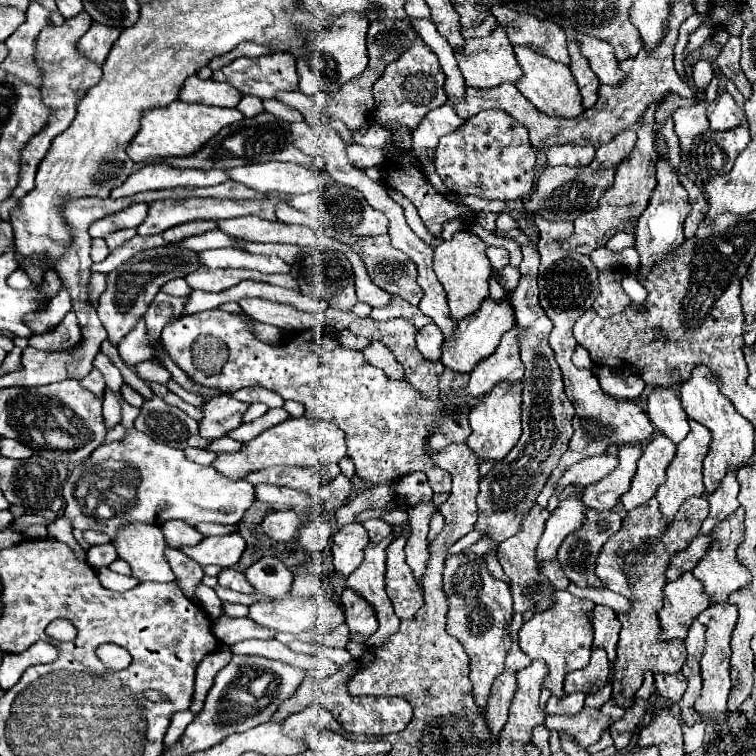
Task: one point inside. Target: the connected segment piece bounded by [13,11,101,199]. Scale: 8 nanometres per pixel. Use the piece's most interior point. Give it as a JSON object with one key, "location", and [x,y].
{"location":[66,71]}

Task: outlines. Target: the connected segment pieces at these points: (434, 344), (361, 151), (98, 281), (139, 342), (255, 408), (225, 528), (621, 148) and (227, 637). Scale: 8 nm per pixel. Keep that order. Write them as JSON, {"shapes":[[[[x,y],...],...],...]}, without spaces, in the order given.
{"shapes":[[[[435,323],[425,325],[417,331],[417,349],[425,359],[439,361],[439,347],[443,345],[443,333]]],[[[351,143],[347,147],[347,157],[359,169],[377,167],[385,161],[385,155],[383,155],[381,149],[369,149],[369,147],[363,147],[363,145],[357,145],[357,143]]],[[[93,273],[91,275],[91,301],[95,301],[105,289],[107,289],[107,275],[105,273]]],[[[139,321],[139,325],[135,325],[135,329],[127,337],[123,337],[117,349],[127,365],[139,365],[141,361],[147,361],[153,349],[147,345],[145,321]]],[[[253,403],[253,405],[249,405],[249,409],[247,409],[247,413],[243,415],[243,423],[251,423],[251,421],[255,421],[255,419],[259,419],[261,415],[265,415],[267,413],[267,405],[263,405],[263,403]]],[[[197,523],[195,529],[199,529],[201,535],[221,536],[237,532],[238,525],[217,525],[217,523]]],[[[625,129],[617,133],[609,143],[601,143],[595,159],[591,161],[591,169],[603,169],[603,167],[617,167],[629,153],[631,147],[635,145],[637,135],[633,129]]],[[[221,615],[219,619],[215,619],[215,637],[219,637],[223,645],[233,645],[249,639],[273,639],[275,631],[259,627],[259,624],[251,621],[249,617],[231,619]]]]}

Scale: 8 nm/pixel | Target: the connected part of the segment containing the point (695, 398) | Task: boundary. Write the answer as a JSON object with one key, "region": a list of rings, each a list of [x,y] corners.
{"region":[[[699,365],[697,369],[693,369],[691,381],[681,385],[679,397],[681,397],[681,405],[683,405],[683,411],[687,413],[687,417],[705,425],[711,431],[711,447],[703,461],[703,481],[705,481],[703,497],[709,497],[711,493],[715,493],[719,489],[721,479],[729,473],[729,467],[733,467],[733,471],[737,471],[743,463],[749,461],[749,457],[753,453],[755,429],[751,427],[751,423],[747,419],[743,419],[735,411],[735,407],[731,403],[725,401],[725,397],[719,393],[715,379],[711,377],[711,371],[705,365]]]}

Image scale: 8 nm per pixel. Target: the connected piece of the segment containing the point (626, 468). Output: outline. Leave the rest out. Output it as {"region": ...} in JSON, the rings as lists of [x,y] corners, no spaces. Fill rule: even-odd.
{"region":[[[627,443],[619,447],[619,465],[613,473],[605,475],[601,481],[585,487],[583,503],[593,509],[613,509],[619,503],[619,497],[629,489],[631,477],[637,469],[637,457],[641,455],[641,443]]]}

